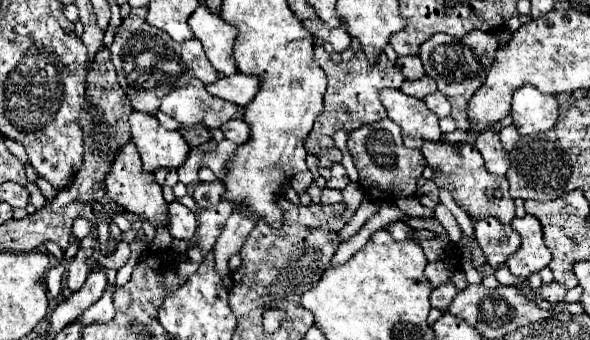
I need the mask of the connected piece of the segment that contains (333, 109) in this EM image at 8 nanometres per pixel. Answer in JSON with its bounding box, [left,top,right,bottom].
[304,46,406,154]

